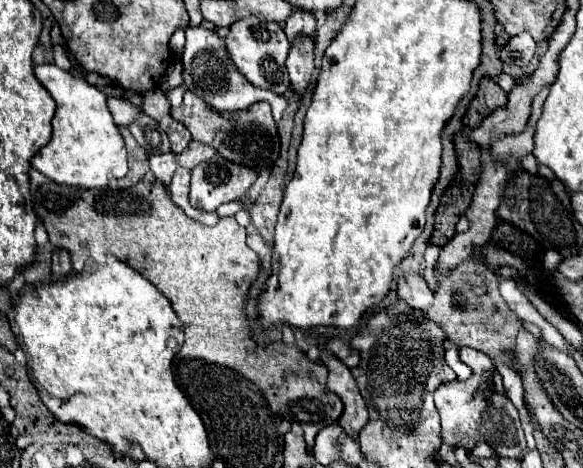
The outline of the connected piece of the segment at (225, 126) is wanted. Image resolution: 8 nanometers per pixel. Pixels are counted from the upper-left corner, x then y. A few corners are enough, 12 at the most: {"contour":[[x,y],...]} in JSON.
{"contour":[[191,90],[171,116],[193,140],[249,168],[271,166],[271,106],[217,114]]}

